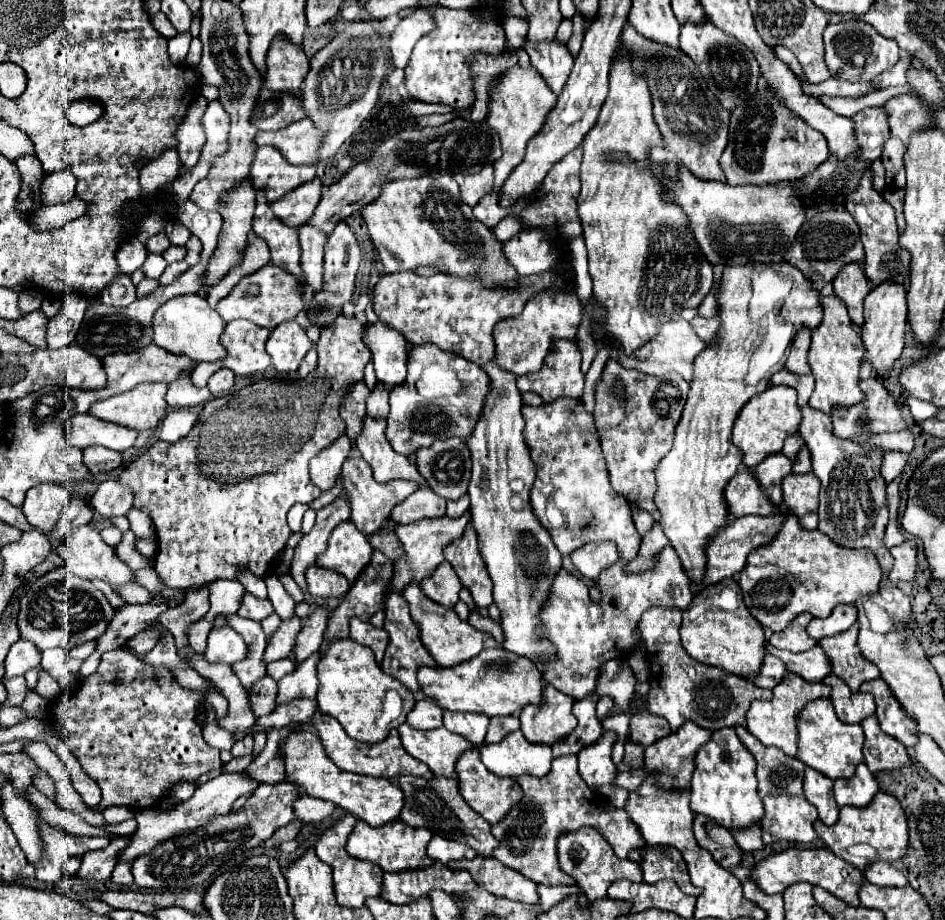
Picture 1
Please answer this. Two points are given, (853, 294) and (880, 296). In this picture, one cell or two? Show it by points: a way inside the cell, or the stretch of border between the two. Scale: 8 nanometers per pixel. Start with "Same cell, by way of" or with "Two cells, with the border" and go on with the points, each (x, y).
Two cells, with the border (858, 328), (864, 325), (865, 320), (863, 317), (863, 303), (865, 297), (871, 292), (872, 287)

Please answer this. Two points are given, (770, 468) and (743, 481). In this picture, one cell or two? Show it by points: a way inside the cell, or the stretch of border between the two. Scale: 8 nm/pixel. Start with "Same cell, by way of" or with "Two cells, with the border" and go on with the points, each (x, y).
Two cells, with the border (750, 470), (758, 481), (765, 497), (768, 497), (776, 506), (782, 507)

